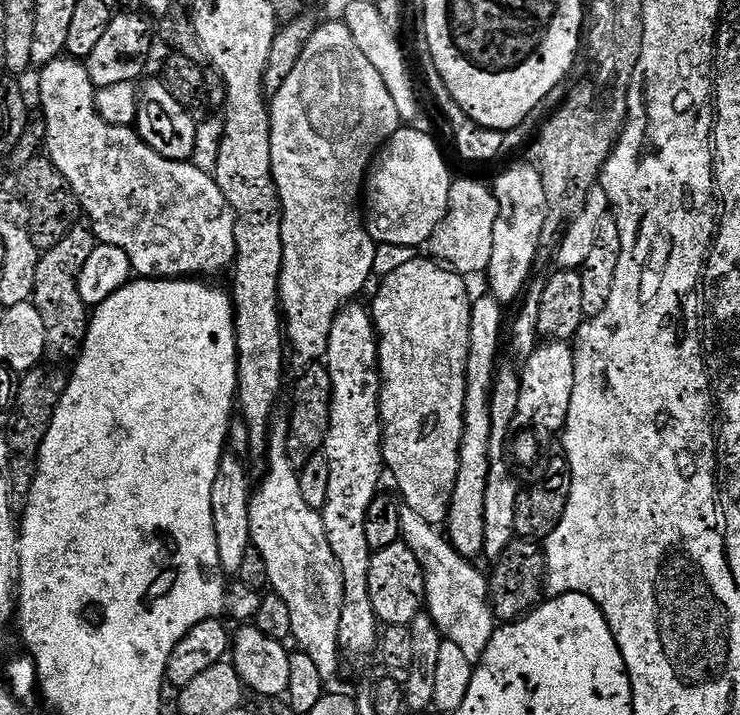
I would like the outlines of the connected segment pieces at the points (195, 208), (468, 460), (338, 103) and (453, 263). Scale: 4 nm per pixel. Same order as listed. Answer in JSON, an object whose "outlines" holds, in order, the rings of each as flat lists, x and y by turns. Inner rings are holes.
{"outlines":[[[59,58,51,60,48,64,39,69,40,72,40,104,44,114,44,125,46,126,46,156,54,162,54,166,70,182,74,194,80,199,80,207,85,217,89,216,92,235,101,244,118,246,118,250,126,250,126,254,132,263,133,273,140,278,212,278,215,272,231,269,236,258,236,243,234,242,234,226,236,225,236,215,226,202,226,194,218,186,215,175,203,172,200,168,195,168,195,163,183,160,167,160,162,158,162,154,157,152,140,137,140,133,135,127,114,126,110,122,102,119,96,113,96,93,97,88,90,82,90,74,87,67,76,58]],[[490,294,476,296,470,310,470,354,466,362,466,402,464,403,464,433,460,443,458,478,446,521,447,539,465,558,476,558,483,553,486,484,490,475,491,400,496,382,500,356,500,339,506,336,505,305]],[[324,22,317,27,314,35,312,35,306,42,306,46,302,50,302,58,298,58,298,66,294,66,294,70,290,70,290,78,286,78,282,82,282,90,278,90,278,94,271,97,270,100,270,162,272,163,272,173,274,174,274,182,276,189,280,195,280,213,282,214,282,264,280,270,280,306,282,309,282,319,286,325,286,336,290,341,290,348,297,352,300,356,305,356,305,361,316,362,328,355,328,343,330,342,330,326,334,326,334,318,340,313,341,308,345,304,355,301,356,296,368,284,368,279,373,279,374,273,372,267,374,266,374,256,377,243,373,240,372,235,368,233,368,226,365,217,362,215,362,193,366,188,366,173,373,167,374,161,383,148,386,141,402,127,402,121,398,114,398,106,394,106,394,98,390,98,390,90,386,90,386,82,382,82,382,78,378,74,378,70,374,70,374,66,370,66,370,58,366,58,366,54,362,54,362,50,358,50,358,42,354,42,354,34,350,34,350,30,342,22]],[[457,179,450,190,448,213,431,238,431,255,454,272,472,278,475,272,487,273,494,254,494,222,498,222,500,207,495,191,480,180]]]}

